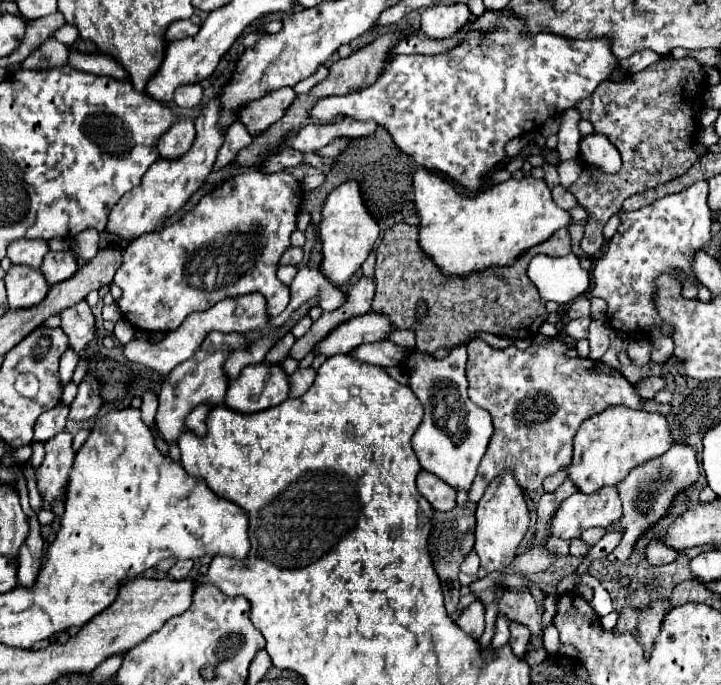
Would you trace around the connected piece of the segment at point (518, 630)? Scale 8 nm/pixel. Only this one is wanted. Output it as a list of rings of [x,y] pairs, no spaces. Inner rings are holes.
[[[510,622],[510,632],[512,632],[512,636],[510,636],[510,646],[512,646],[512,650],[514,650],[514,654],[518,656],[518,658],[522,658],[524,654],[526,654],[526,646],[528,646],[528,642],[530,642],[530,628],[528,626],[524,626],[524,624],[518,624],[518,622]]]

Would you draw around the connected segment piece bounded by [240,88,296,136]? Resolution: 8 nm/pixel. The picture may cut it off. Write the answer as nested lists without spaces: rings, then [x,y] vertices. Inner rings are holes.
[[[294,88],[272,90],[264,98],[248,104],[240,112],[240,122],[244,122],[248,126],[248,130],[250,130],[250,134],[256,136],[262,130],[266,130],[270,124],[274,124],[276,120],[280,120],[282,114],[284,114],[284,110],[292,104],[294,98],[296,98]]]

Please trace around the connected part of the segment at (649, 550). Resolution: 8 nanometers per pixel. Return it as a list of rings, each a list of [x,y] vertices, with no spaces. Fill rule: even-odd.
[[[654,540],[654,542],[650,542],[648,546],[646,546],[646,560],[650,562],[650,564],[670,564],[670,562],[674,562],[676,558],[678,558],[678,552],[676,550],[670,550],[668,546],[664,546],[662,542],[658,542],[658,540]]]

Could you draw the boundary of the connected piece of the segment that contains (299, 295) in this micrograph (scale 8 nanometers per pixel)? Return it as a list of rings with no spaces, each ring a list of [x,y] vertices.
[[[302,268],[290,284],[290,290],[292,298],[288,308],[280,316],[269,317],[269,325],[282,326],[296,310],[300,310],[302,304],[310,300],[314,300],[326,312],[340,308],[346,300],[346,294],[340,292],[340,288],[332,286],[332,282],[328,282],[328,278],[324,278],[318,268]]]

